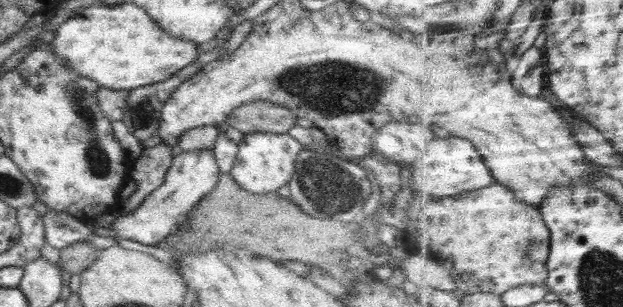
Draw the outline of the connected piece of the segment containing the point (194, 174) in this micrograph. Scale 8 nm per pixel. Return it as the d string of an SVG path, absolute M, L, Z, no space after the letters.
M212 148L193 152L181 151L173 157L163 184L150 192L135 210L126 215L119 215L110 226L111 230L115 231L117 240L121 242L125 239L134 240L141 244L167 249L166 238L197 202L217 186L220 174Z

